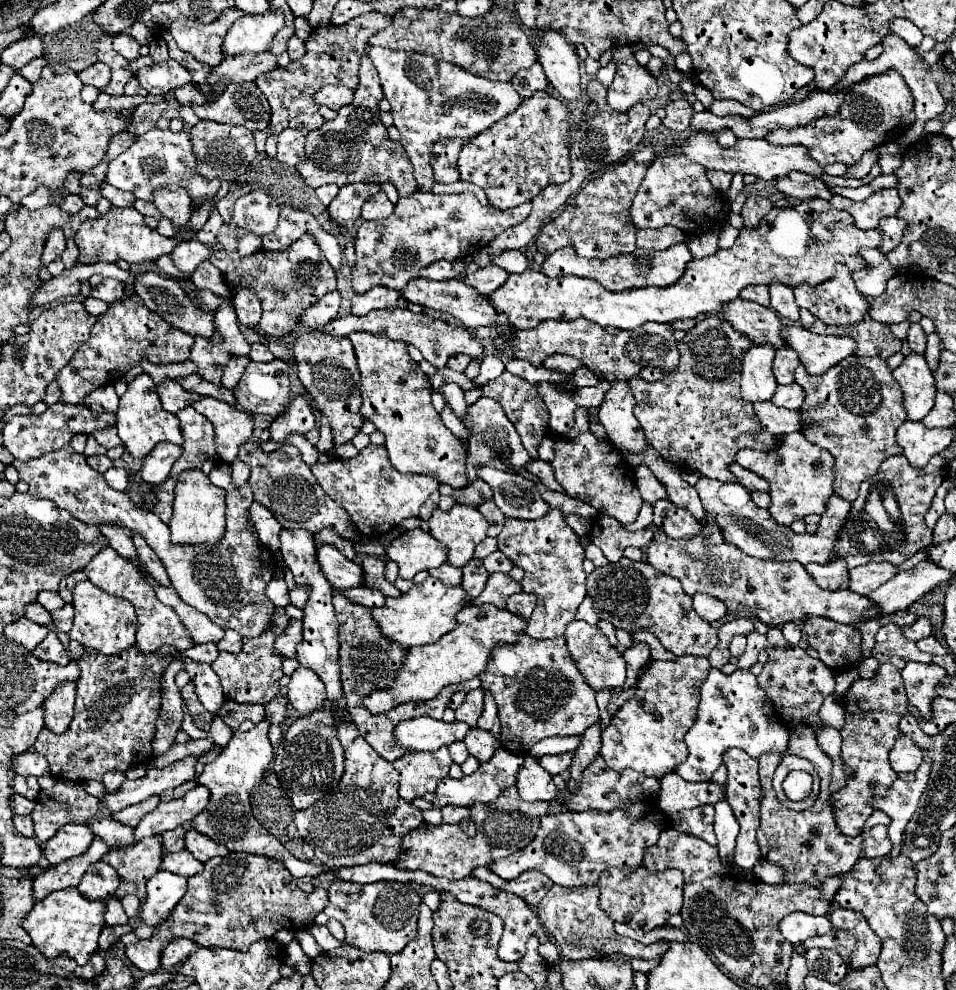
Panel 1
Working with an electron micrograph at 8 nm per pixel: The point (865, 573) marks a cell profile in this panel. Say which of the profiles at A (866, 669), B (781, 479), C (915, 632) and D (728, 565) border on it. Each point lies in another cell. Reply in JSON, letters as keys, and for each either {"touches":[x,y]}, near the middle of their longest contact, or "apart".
{"A":"apart","B":"apart","C":"apart","D":{"touches":[857,593]}}

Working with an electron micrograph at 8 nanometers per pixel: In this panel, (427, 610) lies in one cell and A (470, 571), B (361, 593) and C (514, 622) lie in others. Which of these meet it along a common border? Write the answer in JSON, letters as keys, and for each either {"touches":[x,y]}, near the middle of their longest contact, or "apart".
{"A":{"touches":[465,593]},"B":{"touches":[381,605]},"C":{"touches":[444,634]}}

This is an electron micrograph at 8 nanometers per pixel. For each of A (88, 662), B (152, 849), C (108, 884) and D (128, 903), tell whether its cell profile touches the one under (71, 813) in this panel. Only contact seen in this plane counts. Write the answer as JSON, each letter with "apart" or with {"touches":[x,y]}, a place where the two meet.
{"A":{"touches":[69,779]},"B":"apart","C":"apart","D":"apart"}

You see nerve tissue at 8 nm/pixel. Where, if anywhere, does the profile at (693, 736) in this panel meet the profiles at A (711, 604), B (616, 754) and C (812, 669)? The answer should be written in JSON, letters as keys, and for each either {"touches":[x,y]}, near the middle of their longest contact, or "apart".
{"A":"apart","B":{"touches":[693,721]},"C":{"touches":[771,700]}}

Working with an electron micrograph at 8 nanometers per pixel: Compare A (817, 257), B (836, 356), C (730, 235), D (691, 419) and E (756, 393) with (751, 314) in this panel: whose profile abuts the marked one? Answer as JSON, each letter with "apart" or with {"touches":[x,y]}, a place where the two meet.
{"A":{"touches":[727,303]},"B":{"touches":[781,336]},"C":"apart","D":{"touches":[737,329]},"E":{"touches":[766,344]}}

